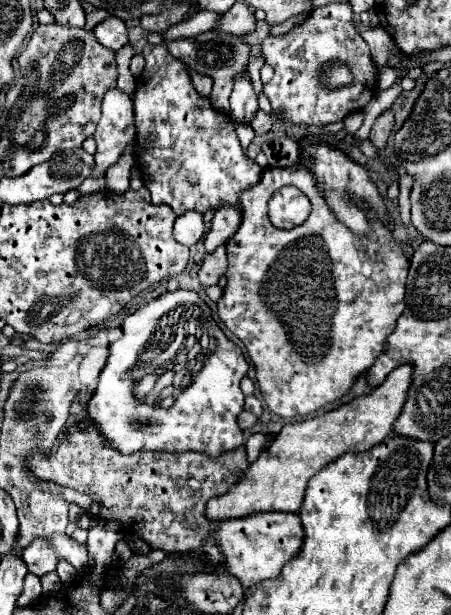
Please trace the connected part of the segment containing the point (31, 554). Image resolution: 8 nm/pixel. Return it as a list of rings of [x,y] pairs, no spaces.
[[[70,534],[38,536],[28,548],[22,550],[22,560],[28,572],[36,576],[44,576],[56,570],[60,558],[70,562],[78,572],[84,572],[88,568],[86,546],[78,544]]]

